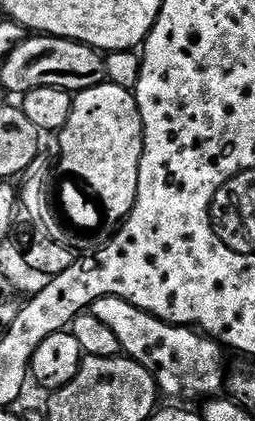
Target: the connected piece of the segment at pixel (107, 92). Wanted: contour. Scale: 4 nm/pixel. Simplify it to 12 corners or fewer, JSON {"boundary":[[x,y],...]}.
{"boundary":[[78,91],[62,173],[127,219],[143,125],[134,93]]}

